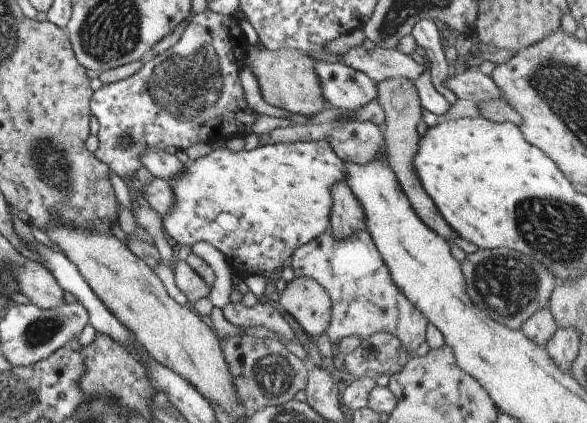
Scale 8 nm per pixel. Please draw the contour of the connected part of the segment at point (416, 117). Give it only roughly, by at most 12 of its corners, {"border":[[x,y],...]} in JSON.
{"border":[[413,81],[377,82],[383,151],[416,217],[446,241],[455,234],[413,166],[423,108]]}

